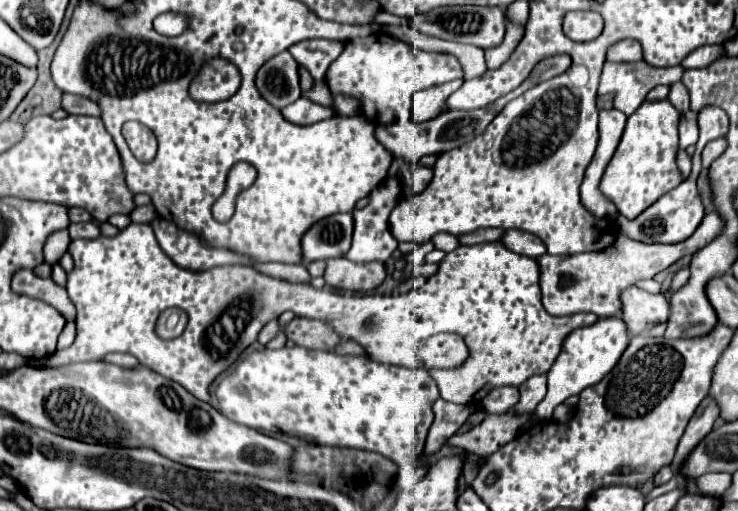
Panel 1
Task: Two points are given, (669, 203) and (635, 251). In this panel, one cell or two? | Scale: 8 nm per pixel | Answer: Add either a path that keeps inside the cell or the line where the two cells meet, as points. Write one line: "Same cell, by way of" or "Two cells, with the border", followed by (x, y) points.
Two cells, with the border (618, 235), (645, 243), (680, 243), (694, 235), (696, 228), (702, 223), (705, 213)

